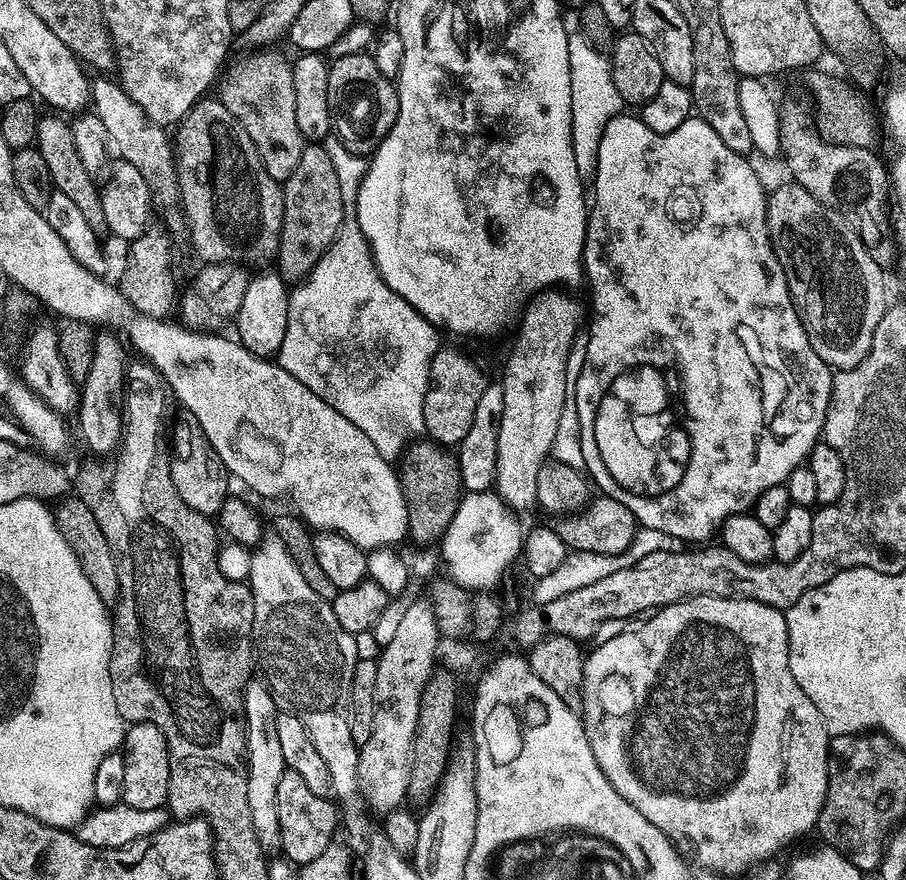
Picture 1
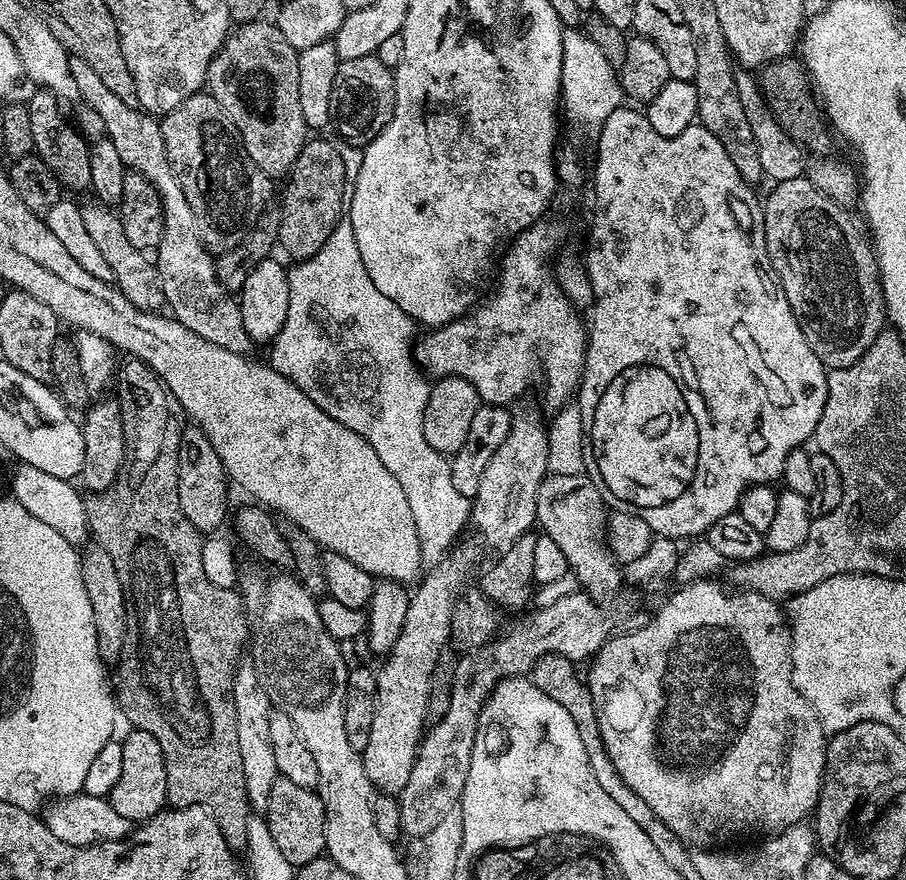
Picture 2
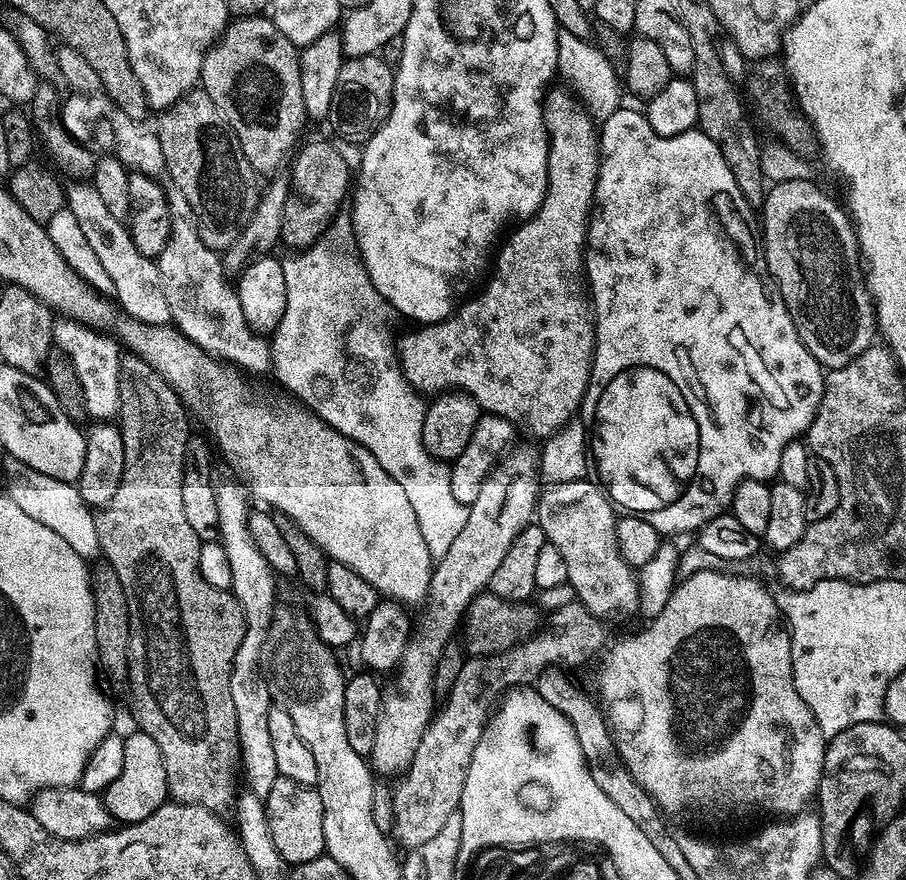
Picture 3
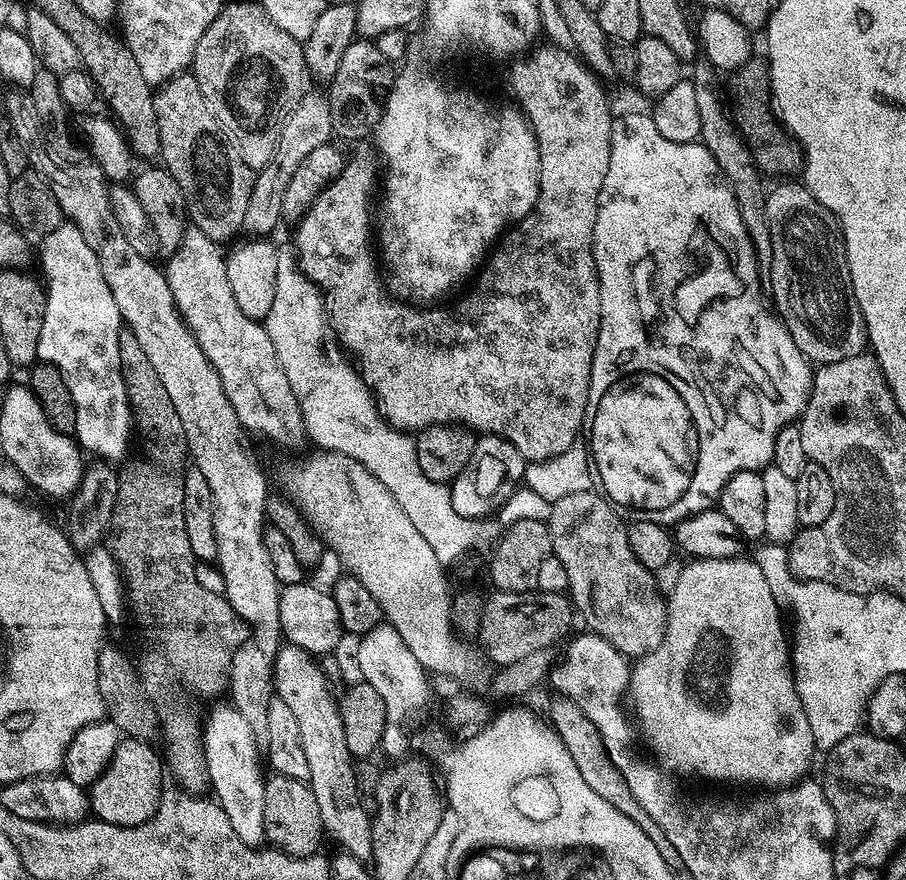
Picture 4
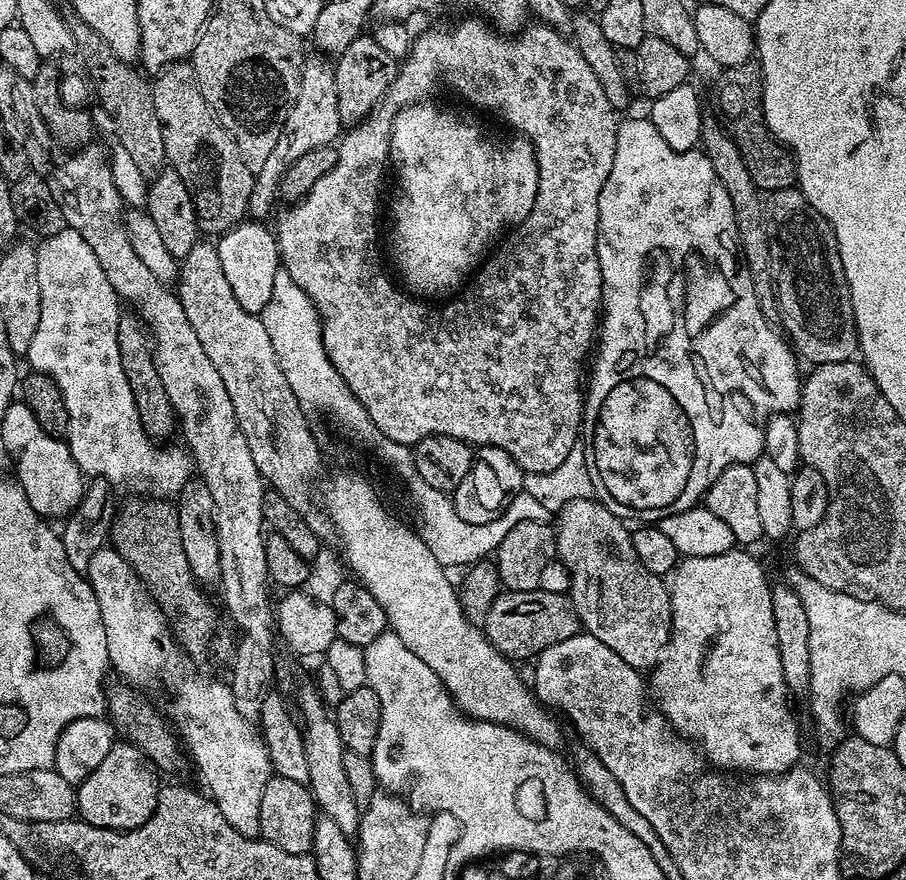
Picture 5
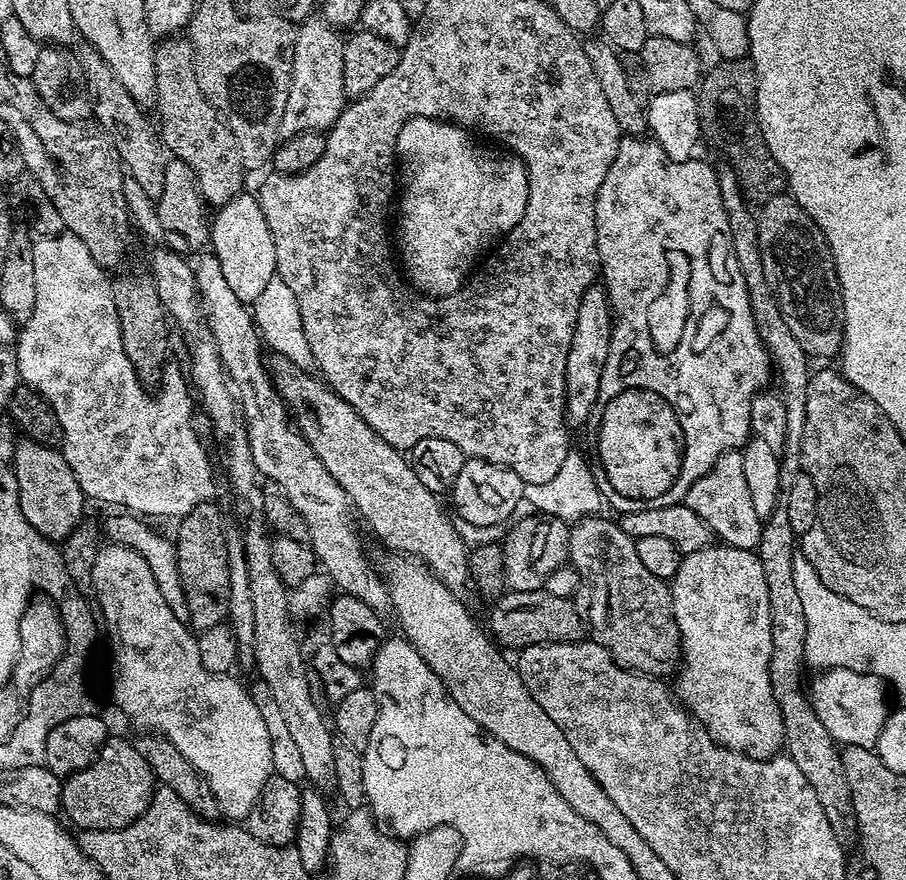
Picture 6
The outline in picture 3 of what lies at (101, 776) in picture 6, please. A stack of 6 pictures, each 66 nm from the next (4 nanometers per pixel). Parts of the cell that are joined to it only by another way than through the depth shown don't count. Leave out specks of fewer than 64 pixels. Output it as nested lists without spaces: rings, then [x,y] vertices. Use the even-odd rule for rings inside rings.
[[[133,730],[124,736],[122,774],[118,774],[118,778],[114,778],[114,782],[110,782],[110,786],[104,789],[102,799],[113,821],[121,825],[137,824],[150,818],[150,814],[154,814],[154,810],[158,810],[158,806],[169,799],[166,766],[162,766],[162,750],[158,750],[158,742],[154,742],[150,734]]]

